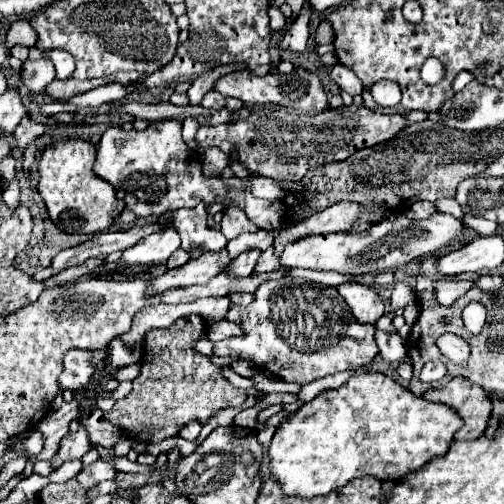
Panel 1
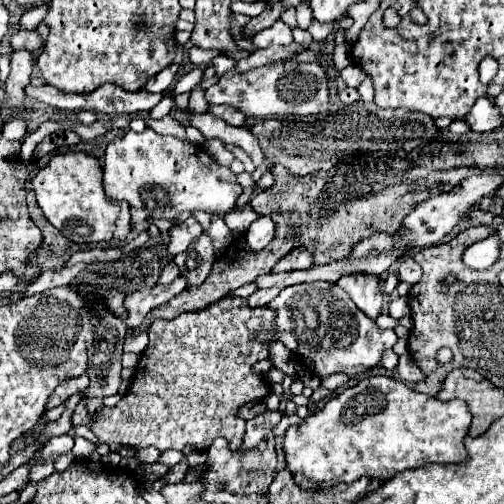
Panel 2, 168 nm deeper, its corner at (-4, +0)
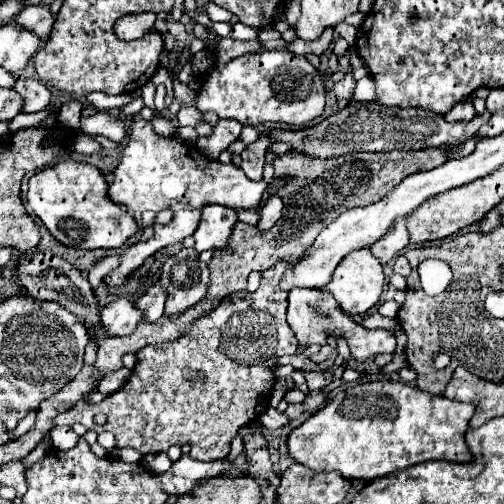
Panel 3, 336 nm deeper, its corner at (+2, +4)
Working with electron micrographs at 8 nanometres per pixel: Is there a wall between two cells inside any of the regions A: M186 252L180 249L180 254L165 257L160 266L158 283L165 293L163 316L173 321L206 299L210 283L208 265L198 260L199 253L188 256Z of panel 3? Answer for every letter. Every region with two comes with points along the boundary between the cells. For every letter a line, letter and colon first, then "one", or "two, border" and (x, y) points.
A: one

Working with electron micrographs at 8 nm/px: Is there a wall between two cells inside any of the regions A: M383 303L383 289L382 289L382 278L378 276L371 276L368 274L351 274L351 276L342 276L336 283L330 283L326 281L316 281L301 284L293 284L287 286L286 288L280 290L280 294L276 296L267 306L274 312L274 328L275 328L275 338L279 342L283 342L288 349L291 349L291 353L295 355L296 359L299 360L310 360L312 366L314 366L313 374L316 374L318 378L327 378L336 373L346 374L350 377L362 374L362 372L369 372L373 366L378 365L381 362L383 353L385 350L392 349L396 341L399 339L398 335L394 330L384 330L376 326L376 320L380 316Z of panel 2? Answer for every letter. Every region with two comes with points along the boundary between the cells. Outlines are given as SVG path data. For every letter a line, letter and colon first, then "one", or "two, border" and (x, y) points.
A: two, border (334, 283), (339, 285), (347, 293), (351, 301), (367, 317), (373, 320)

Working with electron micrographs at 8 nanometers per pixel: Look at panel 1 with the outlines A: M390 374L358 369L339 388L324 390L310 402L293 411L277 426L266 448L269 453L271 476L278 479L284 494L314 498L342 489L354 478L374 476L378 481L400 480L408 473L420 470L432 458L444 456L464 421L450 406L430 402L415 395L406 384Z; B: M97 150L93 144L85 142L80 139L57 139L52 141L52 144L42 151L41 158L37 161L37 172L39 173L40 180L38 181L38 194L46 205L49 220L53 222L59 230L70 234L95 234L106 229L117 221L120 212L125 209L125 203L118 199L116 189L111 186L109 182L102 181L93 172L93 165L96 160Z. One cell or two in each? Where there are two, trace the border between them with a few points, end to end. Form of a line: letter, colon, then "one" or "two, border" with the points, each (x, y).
A: one
B: one

